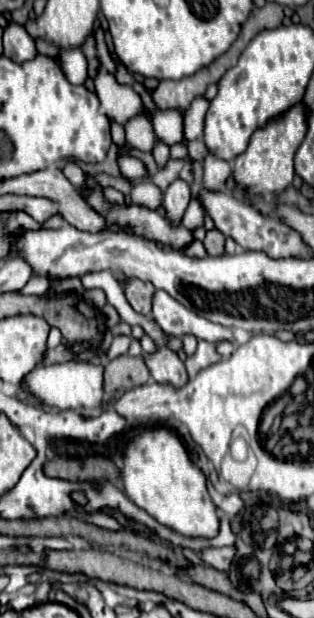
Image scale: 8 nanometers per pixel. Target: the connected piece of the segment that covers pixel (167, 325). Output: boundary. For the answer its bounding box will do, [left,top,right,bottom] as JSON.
[152,291,236,345]

